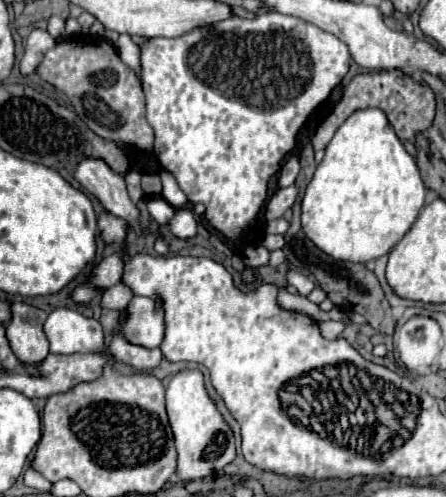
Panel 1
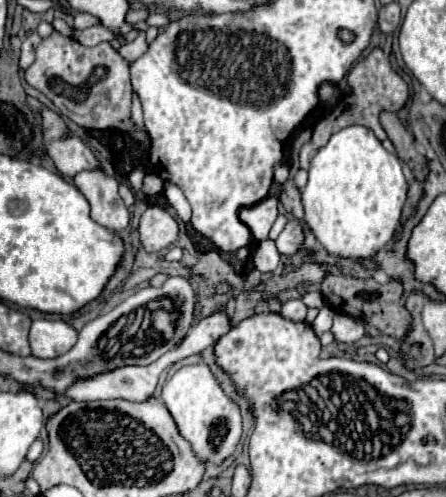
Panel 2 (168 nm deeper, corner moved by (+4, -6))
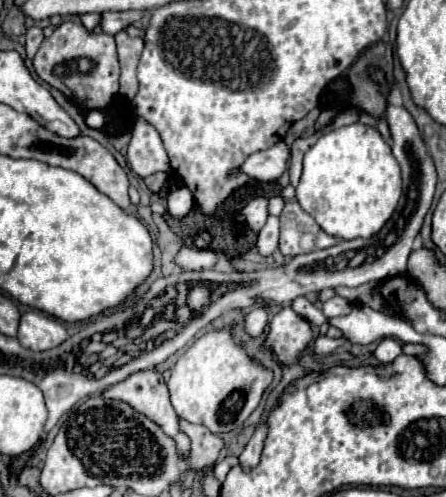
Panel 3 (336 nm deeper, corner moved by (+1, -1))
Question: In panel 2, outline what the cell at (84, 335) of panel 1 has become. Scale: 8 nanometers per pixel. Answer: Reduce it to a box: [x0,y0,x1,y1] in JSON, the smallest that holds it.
[29,319,79,359]

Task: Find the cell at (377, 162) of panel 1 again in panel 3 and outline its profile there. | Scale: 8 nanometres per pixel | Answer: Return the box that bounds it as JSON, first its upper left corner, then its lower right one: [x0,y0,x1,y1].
[296,124,402,238]

